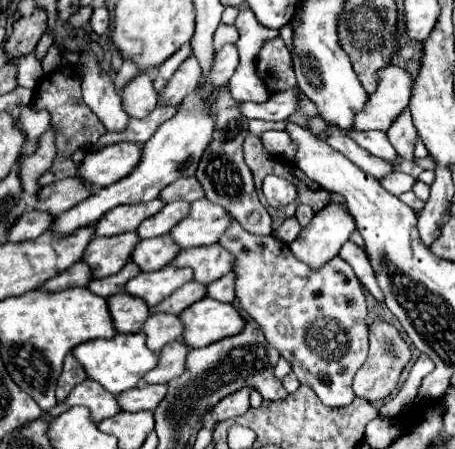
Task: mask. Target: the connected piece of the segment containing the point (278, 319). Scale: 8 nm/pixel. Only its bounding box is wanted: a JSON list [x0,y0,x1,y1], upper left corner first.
[218,221,368,405]

